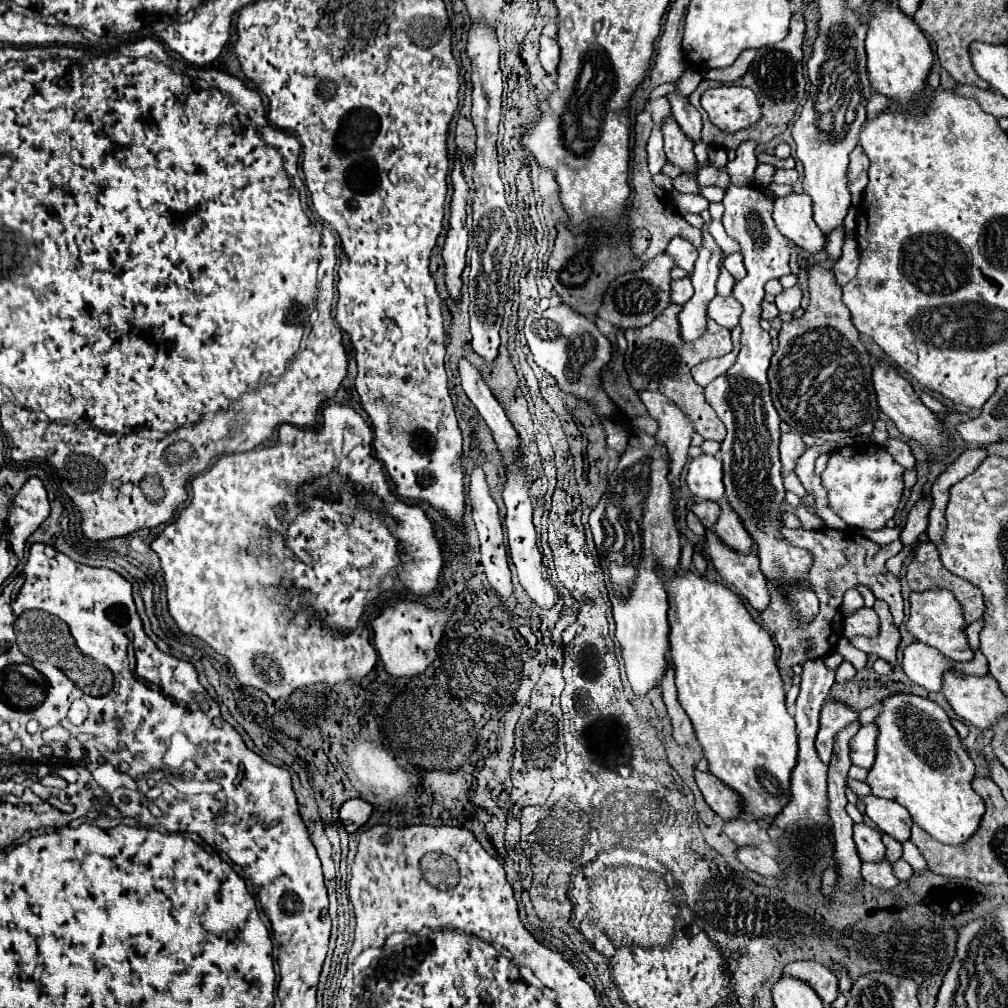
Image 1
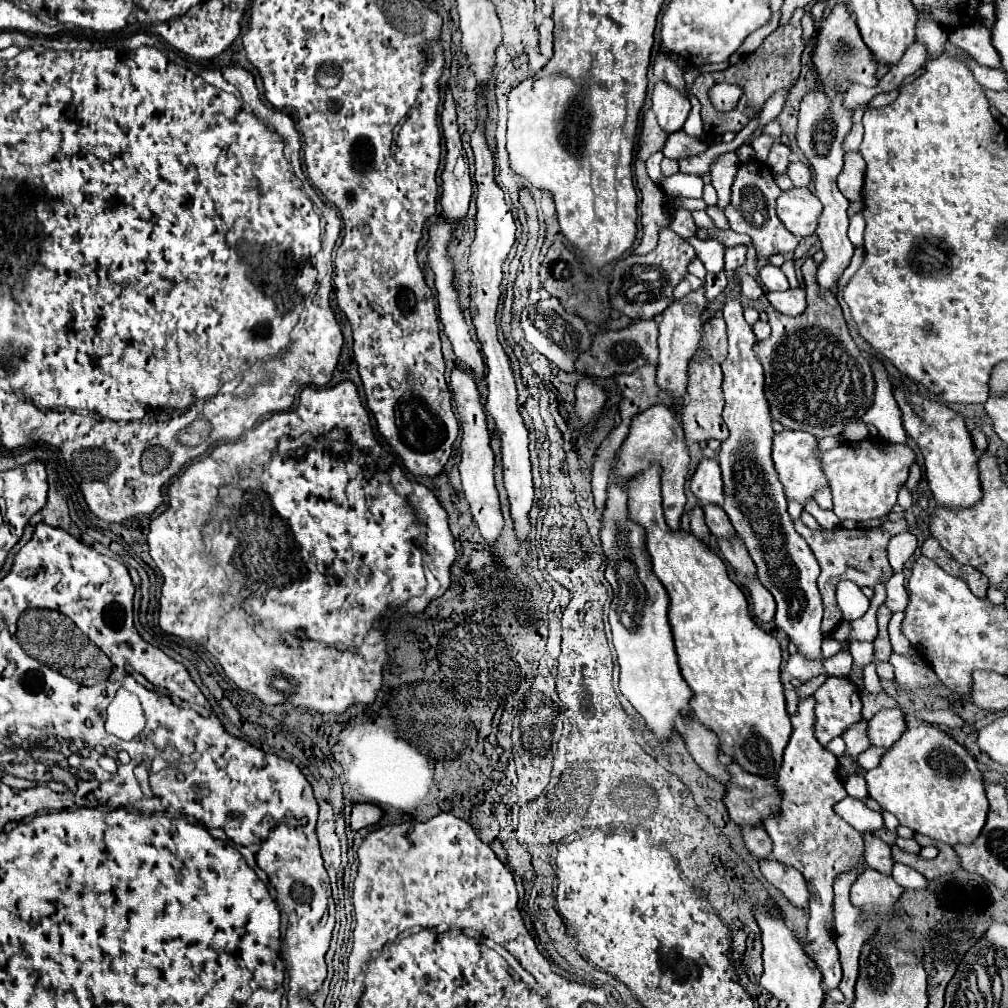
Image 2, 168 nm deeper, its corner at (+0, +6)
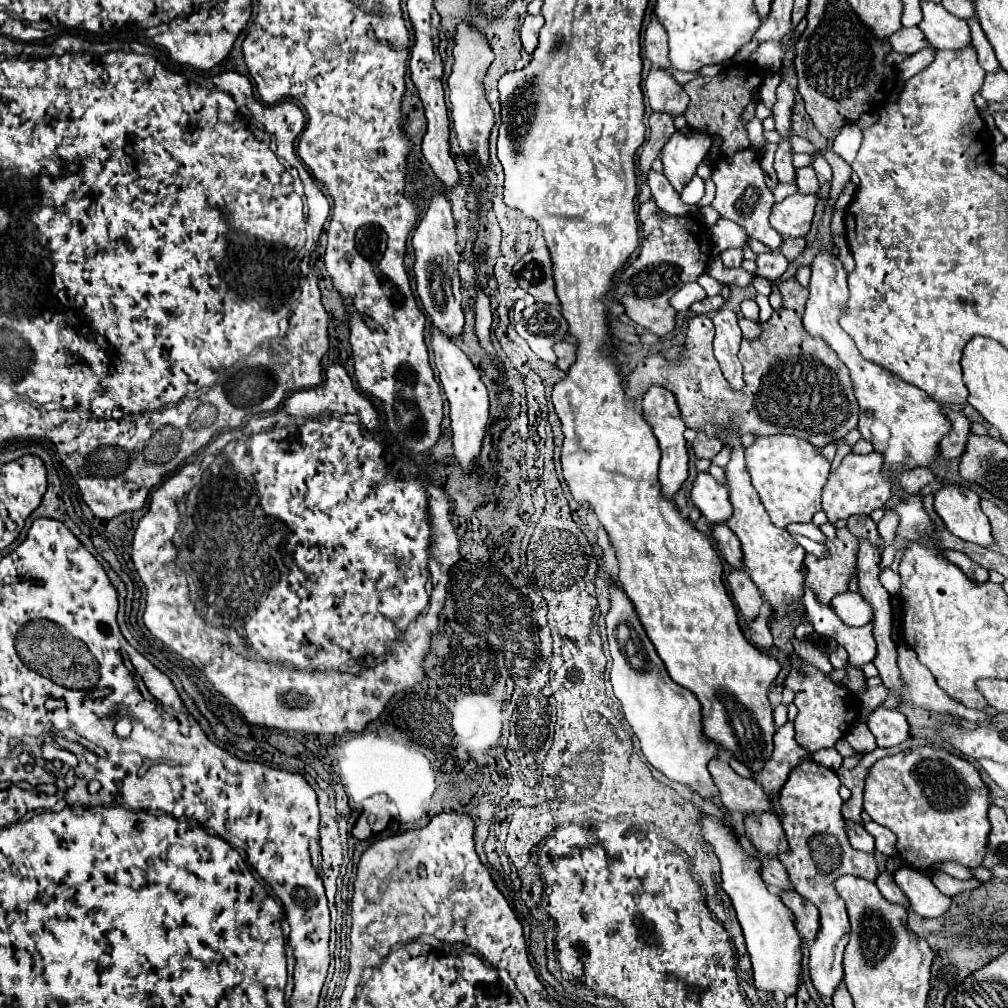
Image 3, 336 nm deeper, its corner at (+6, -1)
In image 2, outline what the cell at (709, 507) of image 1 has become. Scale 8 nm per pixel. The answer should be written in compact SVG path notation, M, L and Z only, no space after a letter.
M705 506L703 512L705 512L705 522L707 522L709 530L717 538L733 538L735 530L733 530L725 510L721 510L721 506Z

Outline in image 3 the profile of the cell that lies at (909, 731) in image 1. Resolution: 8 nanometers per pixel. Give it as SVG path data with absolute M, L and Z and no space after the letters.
M915 747L891 757L879 759L865 779L865 811L879 825L885 825L897 835L897 851L913 869L929 869L939 861L957 861L965 867L979 867L985 855L989 833L989 791L979 777L979 771L965 759L951 755L945 749Z

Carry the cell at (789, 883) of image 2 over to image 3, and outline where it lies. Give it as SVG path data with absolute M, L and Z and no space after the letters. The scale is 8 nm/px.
M787 891L787 893L779 893L781 901L791 909L793 917L795 917L795 927L799 929L801 937L805 941L813 941L815 933L819 929L819 911L815 905L811 905L811 901L807 901L805 897L799 897L795 891Z

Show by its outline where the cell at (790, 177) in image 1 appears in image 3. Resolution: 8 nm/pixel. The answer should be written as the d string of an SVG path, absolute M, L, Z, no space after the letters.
M803 167L803 169L797 169L797 175L795 175L795 183L797 183L797 187L799 187L799 193L815 195L815 193L819 191L817 173L813 171L813 167Z

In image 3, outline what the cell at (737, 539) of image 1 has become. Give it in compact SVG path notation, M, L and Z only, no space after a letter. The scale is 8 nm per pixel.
M733 569L727 577L729 589L733 593L733 599L739 607L739 611L745 615L747 621L755 619L761 613L761 605L763 599L755 587L755 583L749 579L749 575L745 573L745 569Z

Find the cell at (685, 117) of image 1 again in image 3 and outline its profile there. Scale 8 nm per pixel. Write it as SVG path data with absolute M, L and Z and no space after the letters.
M653 17L645 31L645 57L651 61L655 69L671 69L667 57L667 33Z

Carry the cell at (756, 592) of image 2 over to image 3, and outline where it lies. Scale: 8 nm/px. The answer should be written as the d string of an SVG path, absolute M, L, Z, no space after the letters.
M755 617L755 621L749 623L749 633L751 633L751 639L759 645L759 647L773 647L773 637L771 637L771 631L769 631L769 621L765 617Z

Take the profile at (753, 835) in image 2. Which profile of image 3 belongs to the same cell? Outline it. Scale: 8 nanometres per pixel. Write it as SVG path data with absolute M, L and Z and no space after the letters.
M759 857L761 861L761 877L767 885L779 889L779 891L785 891L785 889L791 889L789 881L787 881L787 871L785 867L779 863L777 857Z

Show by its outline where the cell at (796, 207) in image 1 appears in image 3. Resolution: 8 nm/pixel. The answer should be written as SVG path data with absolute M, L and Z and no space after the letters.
M795 193L785 201L773 205L771 225L783 237L805 237L811 229L815 203L817 203L815 195Z

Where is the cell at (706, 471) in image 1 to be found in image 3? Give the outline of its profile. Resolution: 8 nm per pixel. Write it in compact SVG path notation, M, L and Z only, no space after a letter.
M699 473L695 477L691 501L709 523L725 523L733 513L727 487L717 483L709 473Z

